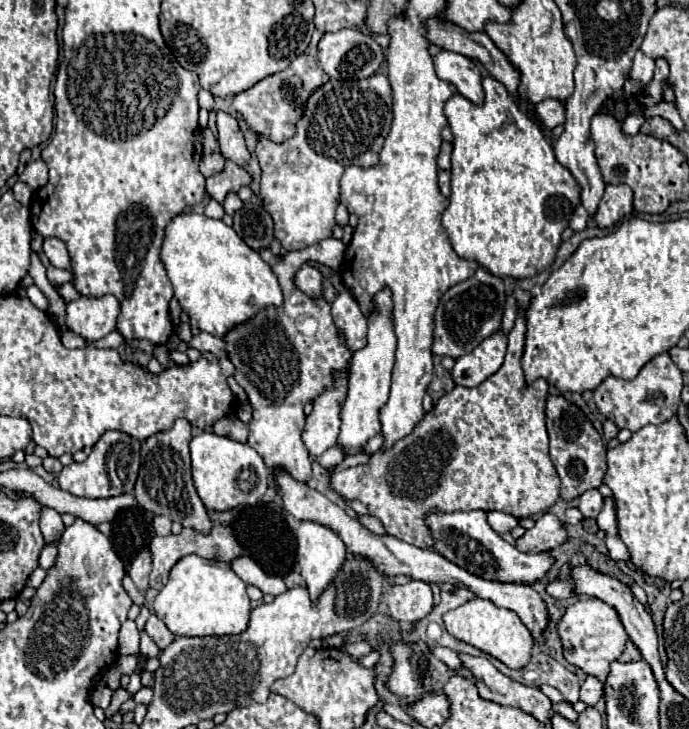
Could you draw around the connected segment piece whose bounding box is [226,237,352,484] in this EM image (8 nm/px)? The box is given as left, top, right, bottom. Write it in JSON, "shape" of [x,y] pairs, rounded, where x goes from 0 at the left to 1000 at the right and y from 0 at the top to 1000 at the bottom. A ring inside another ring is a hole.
{"shape":[[[479,325],[456,335],[441,343],[427,343],[427,346],[415,346],[412,354],[401,354],[389,340],[377,343],[377,351],[380,357],[386,357],[403,384],[406,384],[406,395],[412,401],[412,420],[409,422],[389,422],[389,425],[377,425],[374,433],[354,444],[354,447],[345,447],[340,450],[331,461],[328,461],[328,480],[331,480],[331,488],[337,494],[337,499],[343,502],[343,524],[360,538],[360,546],[363,546],[363,554],[369,557],[369,571],[363,576],[363,598],[360,598],[360,609],[380,626],[389,647],[403,647],[403,645],[415,645],[427,658],[433,661],[447,661],[450,658],[450,650],[453,650],[453,636],[450,636],[450,626],[438,609],[438,587],[441,587],[441,554],[444,551],[453,551],[459,543],[464,543],[473,532],[479,532],[482,527],[482,508],[496,508],[505,502],[505,494],[508,494],[508,483],[499,472],[499,464],[493,461],[491,450],[485,447],[485,439],[482,439],[482,431],[479,431],[479,417],[464,409],[447,409],[441,406],[424,387],[430,370],[441,362],[441,359],[460,358],[463,362],[469,362],[480,368],[485,373],[493,370],[496,365],[496,357],[499,355],[499,332],[496,329],[488,329],[488,326]],[[435,431],[450,431],[456,439],[459,439],[459,455],[444,461],[438,458],[433,450],[430,450],[430,436]]]}

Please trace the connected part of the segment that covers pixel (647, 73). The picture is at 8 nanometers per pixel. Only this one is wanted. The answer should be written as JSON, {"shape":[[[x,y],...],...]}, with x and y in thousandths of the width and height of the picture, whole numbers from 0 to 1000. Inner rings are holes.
{"shape":[[[926,69],[923,77],[920,77],[920,91],[914,96],[914,107],[929,110],[932,118],[938,118],[943,112],[946,102],[949,102],[949,82]]]}

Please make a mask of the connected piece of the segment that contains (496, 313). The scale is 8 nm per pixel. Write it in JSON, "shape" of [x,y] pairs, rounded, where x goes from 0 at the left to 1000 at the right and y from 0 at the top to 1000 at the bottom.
{"shape":[[[694,368],[688,379],[682,379],[673,387],[659,390],[639,412],[633,425],[633,458],[627,483],[633,488],[653,488],[665,491],[676,483],[685,483],[705,461],[714,461],[726,453],[729,431],[731,431],[734,403],[731,403],[731,387],[723,379],[714,379],[702,368]]]}

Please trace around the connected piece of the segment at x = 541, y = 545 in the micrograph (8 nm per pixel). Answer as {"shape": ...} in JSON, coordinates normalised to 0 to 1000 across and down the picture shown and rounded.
{"shape":[[[798,702],[787,705],[772,727],[763,727],[758,735],[758,743],[749,746],[755,757],[787,757],[801,754],[824,743],[824,730],[819,719]]]}

